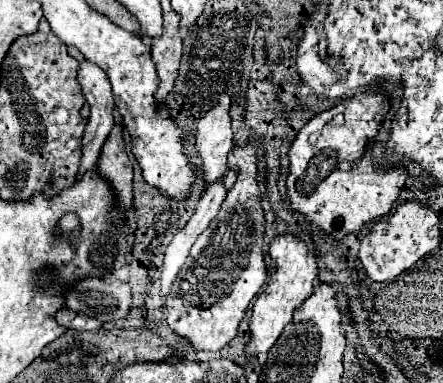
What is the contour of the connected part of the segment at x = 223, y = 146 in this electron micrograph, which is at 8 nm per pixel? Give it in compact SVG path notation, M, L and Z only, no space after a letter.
M224 92L220 94L220 102L198 120L196 150L202 160L204 188L218 180L224 180L224 188L232 188L236 182L236 172L226 164L230 148L234 148L228 108L230 92Z

